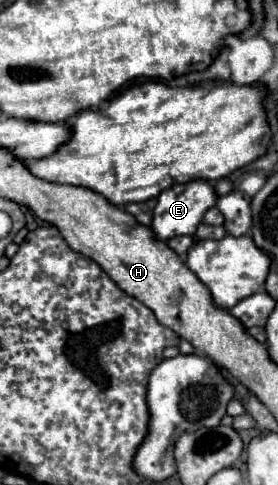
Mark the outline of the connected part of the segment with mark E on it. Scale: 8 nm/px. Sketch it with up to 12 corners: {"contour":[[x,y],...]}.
{"contour":[[211,182],[175,184],[157,198],[151,228],[193,236],[217,204]]}

